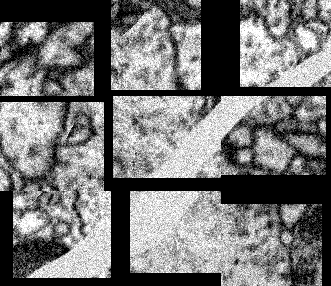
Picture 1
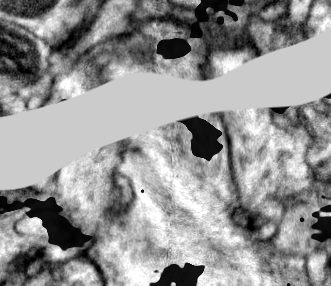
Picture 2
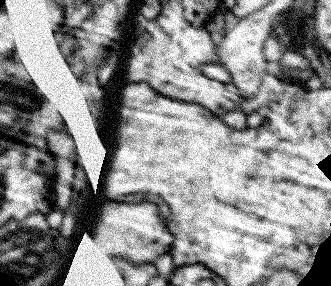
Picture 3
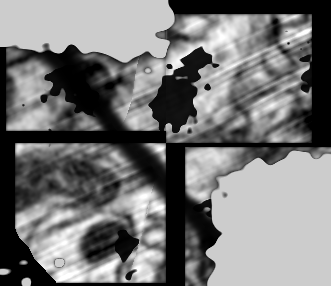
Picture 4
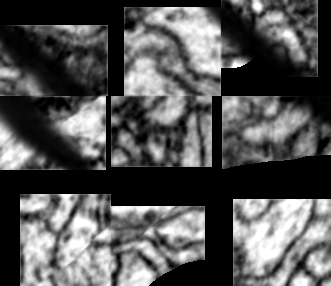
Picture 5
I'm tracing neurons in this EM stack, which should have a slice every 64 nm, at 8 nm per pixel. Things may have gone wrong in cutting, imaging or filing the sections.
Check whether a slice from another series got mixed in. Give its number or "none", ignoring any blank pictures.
none

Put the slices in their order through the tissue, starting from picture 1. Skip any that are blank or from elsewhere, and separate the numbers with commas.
1, 2, 3, 4, 5

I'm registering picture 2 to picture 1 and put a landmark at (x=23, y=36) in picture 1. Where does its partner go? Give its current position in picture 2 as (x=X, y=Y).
(x=79, y=12)

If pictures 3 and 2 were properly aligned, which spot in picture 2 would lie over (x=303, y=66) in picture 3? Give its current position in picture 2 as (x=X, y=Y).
(x=328, y=282)

